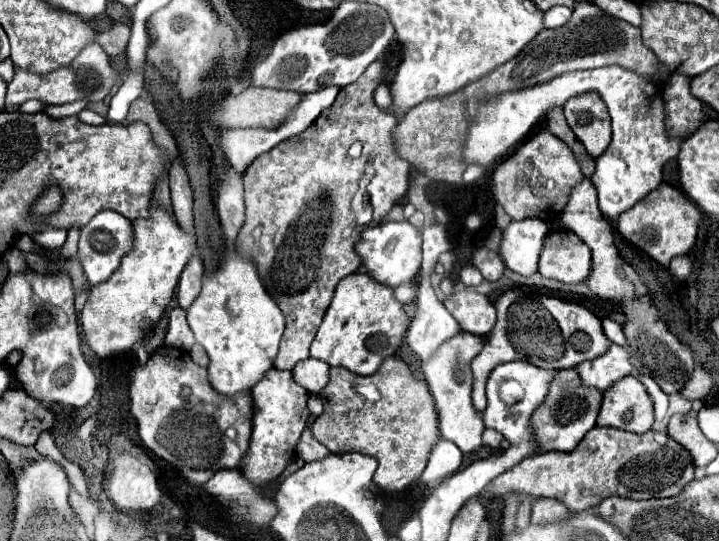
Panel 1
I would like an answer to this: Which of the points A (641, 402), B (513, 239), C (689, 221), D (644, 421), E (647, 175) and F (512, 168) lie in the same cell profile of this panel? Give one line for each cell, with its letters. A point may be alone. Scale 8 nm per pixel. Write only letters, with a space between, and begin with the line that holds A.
A D
B
C
E
F

